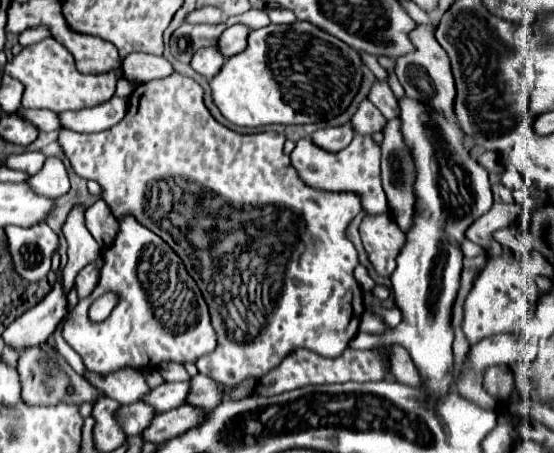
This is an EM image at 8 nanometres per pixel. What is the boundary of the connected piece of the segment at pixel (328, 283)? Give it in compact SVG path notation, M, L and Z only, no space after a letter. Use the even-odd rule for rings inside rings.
M171 74L171 76L165 76L165 78L159 78L159 80L151 80L151 82L145 82L145 84L139 84L131 96L129 96L129 110L125 114L125 118L115 124L113 128L109 130L103 130L103 132L95 132L95 134L79 134L79 132L71 132L71 130L61 130L59 134L59 144L61 148L65 150L73 170L87 178L87 180L97 180L101 186L103 186L103 200L107 202L107 206L111 208L113 216L123 216L123 214L131 214L135 216L141 224L145 224L147 228L151 228L153 232L157 232L171 248L175 248L175 252L179 254L179 258L185 262L185 268L187 272L193 276L193 280L197 282L207 306L209 306L209 314L211 314L211 324L217 326L217 348L205 356L201 356L195 364L199 368L201 374L225 384L225 386L235 386L239 382L243 382L245 378L261 378L265 376L269 370L277 368L279 362L289 356L291 352L295 352L297 348L307 348L319 356L325 356L325 358L337 358L341 356L341 352L345 352L345 348L349 346L349 340L357 334L357 328L359 328L359 322L361 322L361 314L365 310L363 306L363 292L357 284L357 280L353 278L353 270L357 266L357 250L353 248L351 240L347 238L347 226L349 222L361 212L361 196L353 194L353 192L321 192L319 188L309 188L305 182L301 182L301 178L297 176L297 170L293 168L289 156L283 152L283 144L285 144L285 136L279 134L279 132L259 132L259 134L237 134L229 128L225 128L223 124L219 124L211 114L209 110L205 108L203 104L203 88L187 78L187 76L179 76L179 74ZM167 178L183 178L183 180L189 180L189 182L195 182L197 186L209 190L209 192L217 192L219 198L223 198L225 202L229 204L235 204L235 206L253 206L253 208L239 208L239 218L233 218L233 230L227 230L223 232L223 254L221 256L211 256L211 258L193 258L185 248L181 246L175 246L175 238L169 236L169 232L163 232L159 228L159 224L151 218L151 216L143 216L143 210L147 208L147 190L151 188L153 182L157 180L167 180Z

